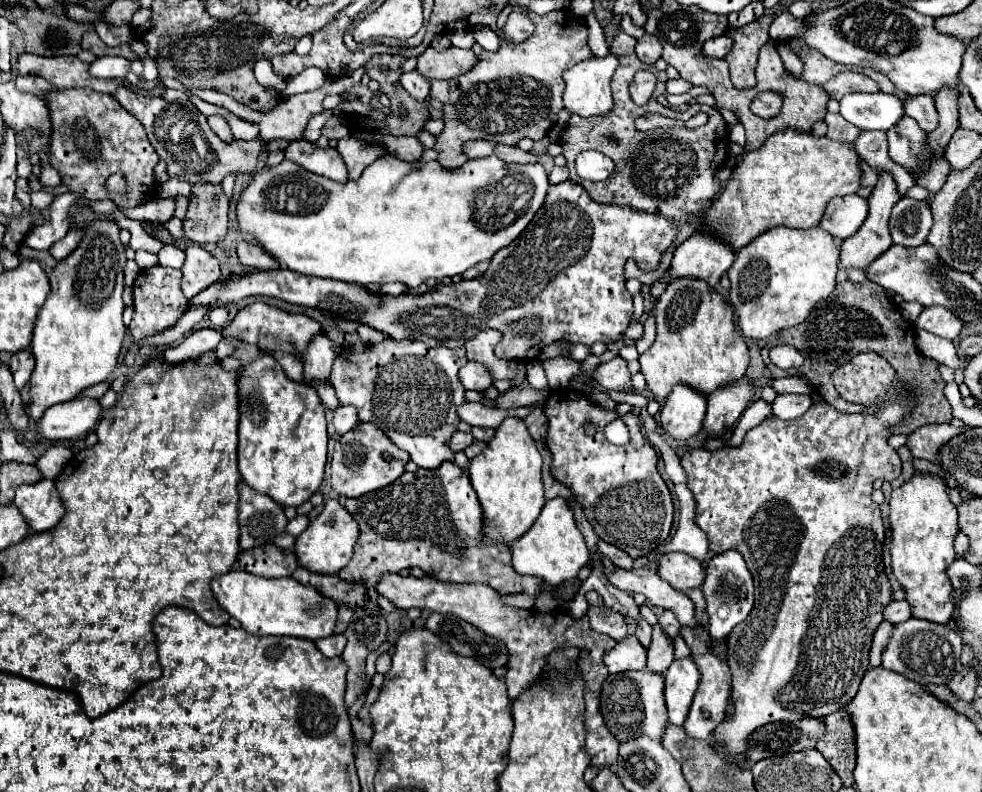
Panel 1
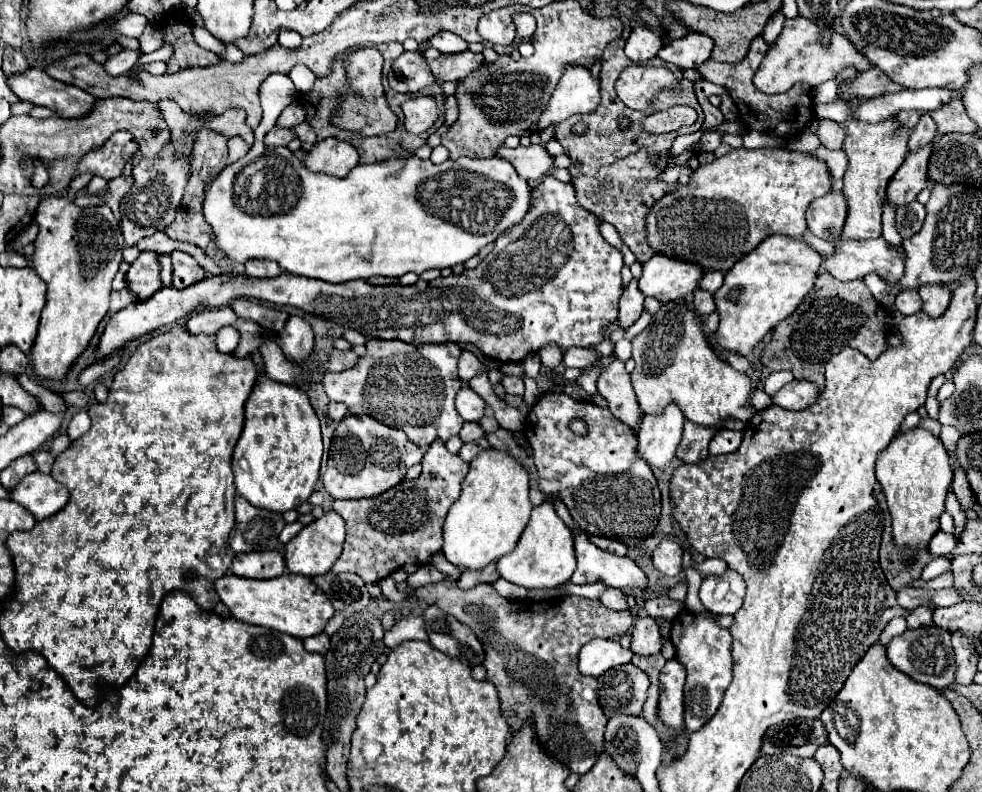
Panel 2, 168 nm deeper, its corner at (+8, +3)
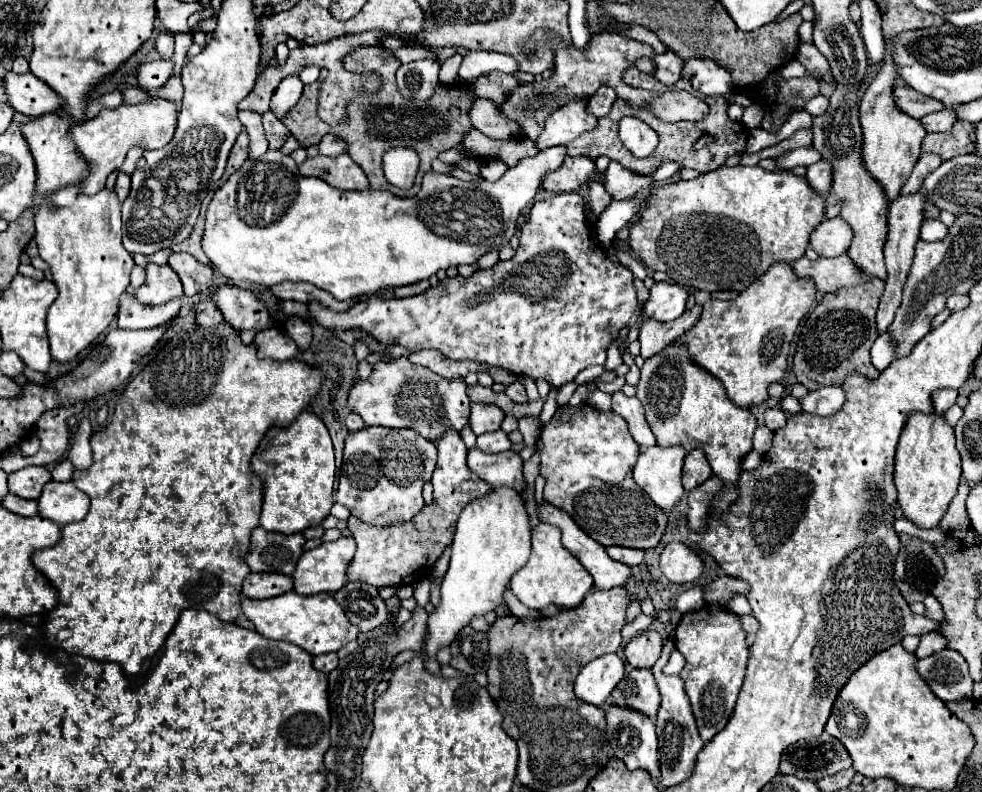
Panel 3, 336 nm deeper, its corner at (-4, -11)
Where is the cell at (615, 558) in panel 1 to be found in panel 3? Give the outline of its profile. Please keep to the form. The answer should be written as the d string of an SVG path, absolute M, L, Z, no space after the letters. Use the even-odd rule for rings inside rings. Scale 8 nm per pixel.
M608 546L606 548L608 556L622 562L622 564L628 564L628 566L636 566L644 560L644 550L640 548L624 548L624 546Z

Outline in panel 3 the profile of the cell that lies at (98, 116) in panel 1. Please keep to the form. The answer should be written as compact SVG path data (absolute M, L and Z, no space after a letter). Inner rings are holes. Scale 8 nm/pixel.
M8 72L2 80L8 104L20 114L36 118L46 112L54 112L54 108L60 108L62 100L56 96L56 92L50 92L50 88L30 72L28 74Z

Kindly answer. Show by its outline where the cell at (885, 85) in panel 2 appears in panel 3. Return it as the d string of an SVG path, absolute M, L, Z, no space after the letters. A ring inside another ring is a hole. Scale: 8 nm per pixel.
M908 86L894 88L894 100L900 106L900 110L906 112L908 116L912 116L912 118L922 118L926 114L944 110L944 104L940 104L940 102L936 102L936 100L908 88Z

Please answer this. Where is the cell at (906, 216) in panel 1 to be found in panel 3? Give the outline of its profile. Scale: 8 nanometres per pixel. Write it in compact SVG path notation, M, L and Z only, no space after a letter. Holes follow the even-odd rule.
M928 220L920 228L920 240L926 240L926 242L944 240L946 234L948 234L948 228L940 220Z

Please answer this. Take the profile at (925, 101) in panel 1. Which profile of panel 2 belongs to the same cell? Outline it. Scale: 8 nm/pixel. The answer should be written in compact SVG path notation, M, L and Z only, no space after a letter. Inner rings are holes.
M928 112L920 114L920 122L918 126L910 132L910 140L908 140L908 148L916 150L928 142L932 142L936 136L936 122L932 120L932 116Z

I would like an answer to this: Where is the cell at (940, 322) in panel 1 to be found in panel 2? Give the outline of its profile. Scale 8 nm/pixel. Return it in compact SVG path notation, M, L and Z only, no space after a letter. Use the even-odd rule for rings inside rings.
M926 284L918 290L920 298L922 298L922 312L930 318L940 318L946 308L950 306L950 296L948 290L936 286L936 284Z

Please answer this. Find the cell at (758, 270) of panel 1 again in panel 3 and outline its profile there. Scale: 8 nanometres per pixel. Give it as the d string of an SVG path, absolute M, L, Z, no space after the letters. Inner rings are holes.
M772 264L768 272L764 272L750 288L738 294L736 300L722 302L722 300L708 300L704 304L704 310L698 318L698 322L678 336L674 342L680 346L688 348L688 358L704 368L708 374L718 378L724 388L728 398L738 406L738 408L752 408L768 402L768 386L774 382L782 382L786 366L788 366L788 348L790 340L800 324L800 320L808 314L812 302L816 296L816 288L810 280L796 280L792 276L792 266L790 264Z

